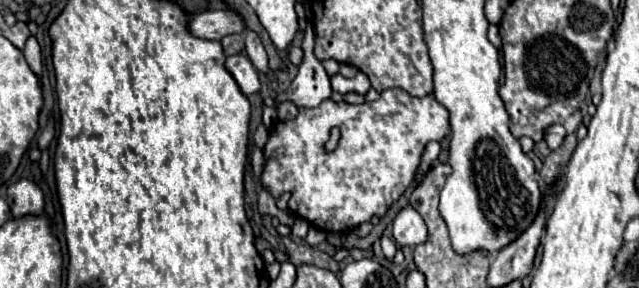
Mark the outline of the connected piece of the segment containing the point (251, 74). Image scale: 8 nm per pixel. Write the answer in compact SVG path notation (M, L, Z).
M239 53L227 57L225 63L227 71L233 75L233 79L237 81L239 89L245 95L257 93L261 89L261 81L259 81L259 71L255 69L255 65L251 63L251 59L247 59L247 55Z

